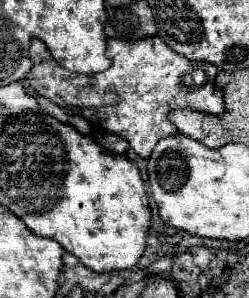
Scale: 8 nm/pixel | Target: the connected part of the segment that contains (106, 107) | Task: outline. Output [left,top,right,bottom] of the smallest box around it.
[27,37,225,159]

